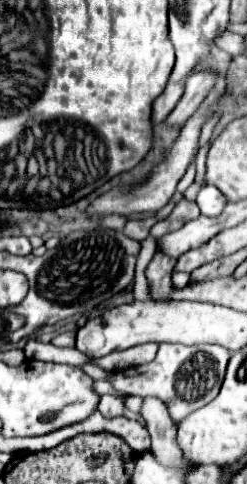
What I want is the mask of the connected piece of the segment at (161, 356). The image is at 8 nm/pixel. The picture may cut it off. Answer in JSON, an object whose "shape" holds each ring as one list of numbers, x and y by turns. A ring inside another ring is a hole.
{"shape":[[161,343,157,357,135,369,117,369,109,371,109,383,115,391,123,395,139,395,139,397,157,397,161,399,175,425,179,425,187,415,197,411,199,407,213,401,221,389,225,367,229,361,229,351,219,345,191,345,185,347,181,343]]}

